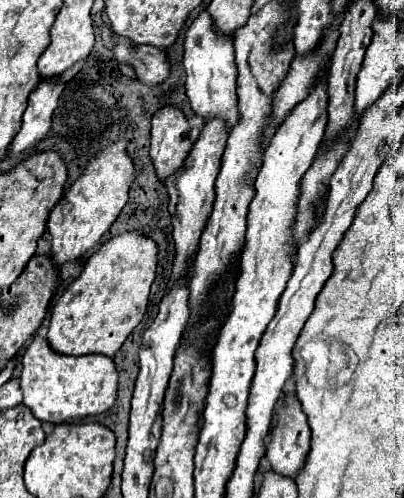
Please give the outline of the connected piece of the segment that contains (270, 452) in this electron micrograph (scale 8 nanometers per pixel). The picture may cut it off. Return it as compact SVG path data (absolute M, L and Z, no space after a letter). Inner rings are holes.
M290 392L282 398L282 406L278 408L278 420L266 446L266 460L272 472L290 476L294 480L302 472L308 452L310 426L302 406L296 400L296 394Z

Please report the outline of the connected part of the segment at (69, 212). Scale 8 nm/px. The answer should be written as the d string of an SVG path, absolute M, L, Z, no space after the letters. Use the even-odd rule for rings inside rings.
M112 142L108 148L94 154L84 168L82 176L70 186L70 190L54 206L48 218L48 232L52 242L52 258L56 266L82 258L90 248L98 244L104 232L118 218L120 210L128 202L130 184L134 182L134 164L126 154L126 142Z

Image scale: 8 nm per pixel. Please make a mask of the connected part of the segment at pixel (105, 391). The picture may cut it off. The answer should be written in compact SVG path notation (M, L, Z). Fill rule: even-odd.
M36 336L22 356L20 386L24 392L24 404L42 422L64 424L86 416L98 416L110 410L116 402L118 372L114 360L102 354L88 356L64 356L48 348L46 338Z

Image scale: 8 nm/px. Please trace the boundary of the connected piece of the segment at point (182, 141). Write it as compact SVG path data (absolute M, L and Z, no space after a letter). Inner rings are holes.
M166 106L154 114L150 160L160 182L166 182L168 176L184 166L196 140L198 130L188 124L186 116L178 108Z

